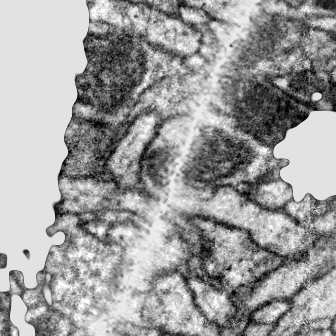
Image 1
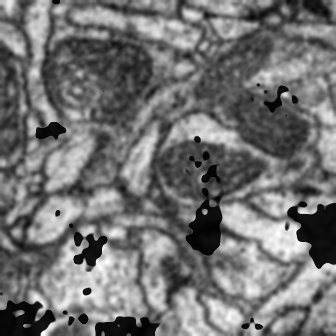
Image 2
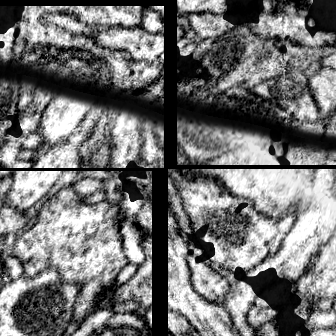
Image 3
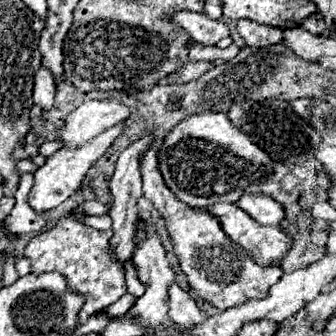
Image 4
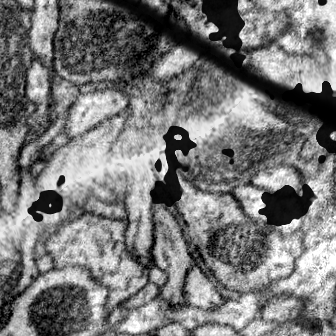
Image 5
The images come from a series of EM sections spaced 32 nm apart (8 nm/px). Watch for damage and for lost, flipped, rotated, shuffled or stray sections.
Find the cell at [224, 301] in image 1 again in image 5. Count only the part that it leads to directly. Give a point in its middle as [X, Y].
[201, 291]

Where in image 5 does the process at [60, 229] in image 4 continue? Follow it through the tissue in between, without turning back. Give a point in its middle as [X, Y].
[101, 246]

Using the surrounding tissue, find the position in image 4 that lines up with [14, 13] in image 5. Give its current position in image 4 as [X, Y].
[25, 15]

